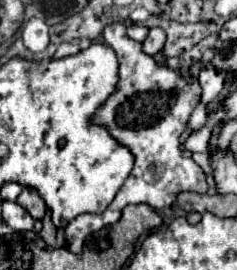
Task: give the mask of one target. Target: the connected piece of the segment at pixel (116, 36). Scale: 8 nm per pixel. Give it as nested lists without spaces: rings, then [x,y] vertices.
[[[120,22],[108,24],[104,28],[104,42],[118,54],[120,82],[114,96],[110,96],[110,100],[96,112],[94,122],[106,124],[108,132],[134,152],[136,164],[106,212],[82,214],[66,226],[66,246],[74,254],[82,252],[88,234],[118,222],[122,208],[128,204],[148,204],[158,210],[170,206],[180,192],[192,190],[204,194],[208,190],[202,168],[192,160],[178,158],[178,148],[181,148],[178,147],[178,140],[188,126],[192,110],[200,102],[200,82],[194,78],[182,78],[166,66],[158,66],[152,56],[142,52],[140,42],[126,36],[126,26]]]

